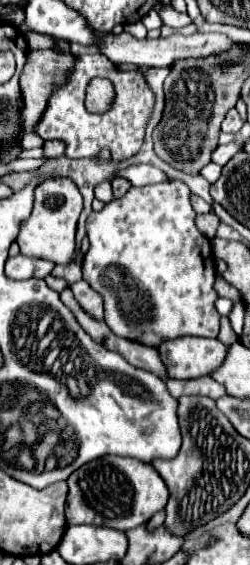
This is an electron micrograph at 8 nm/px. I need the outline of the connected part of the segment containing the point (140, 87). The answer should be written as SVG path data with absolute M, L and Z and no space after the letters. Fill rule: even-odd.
M81 55L75 59L75 67L73 67L69 83L65 83L61 91L51 95L47 111L45 111L43 119L39 121L37 133L43 139L67 141L65 155L69 159L93 157L99 153L99 149L109 147L113 161L125 161L143 147L145 129L151 119L153 107L155 107L155 93L147 85L143 71L117 71L105 55ZM91 77L107 77L115 85L117 101L103 115L89 113L83 103L87 79L91 79Z

